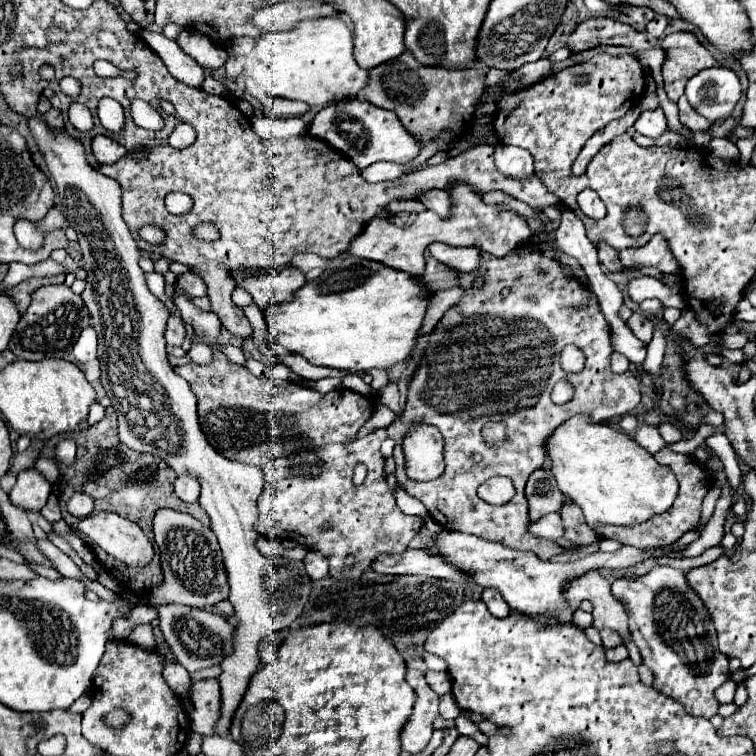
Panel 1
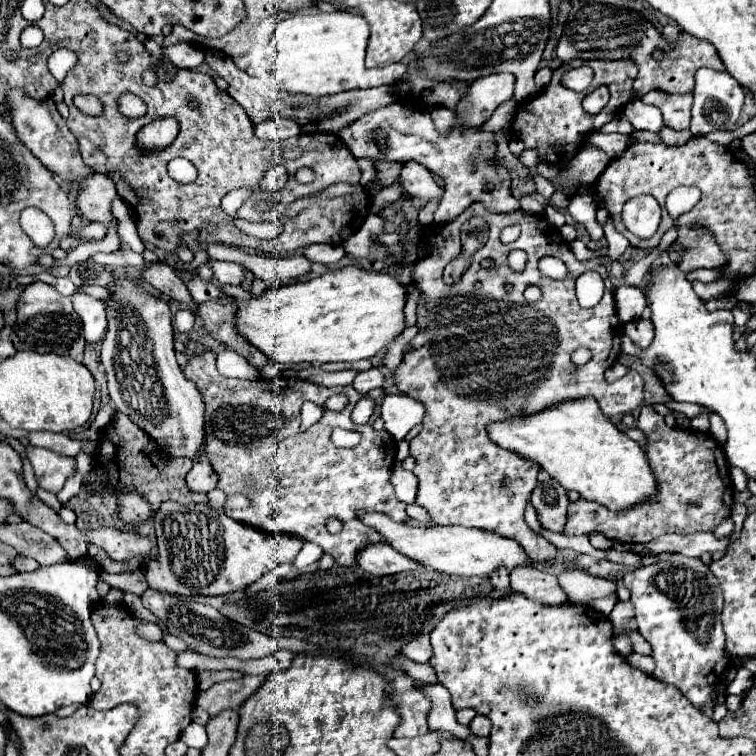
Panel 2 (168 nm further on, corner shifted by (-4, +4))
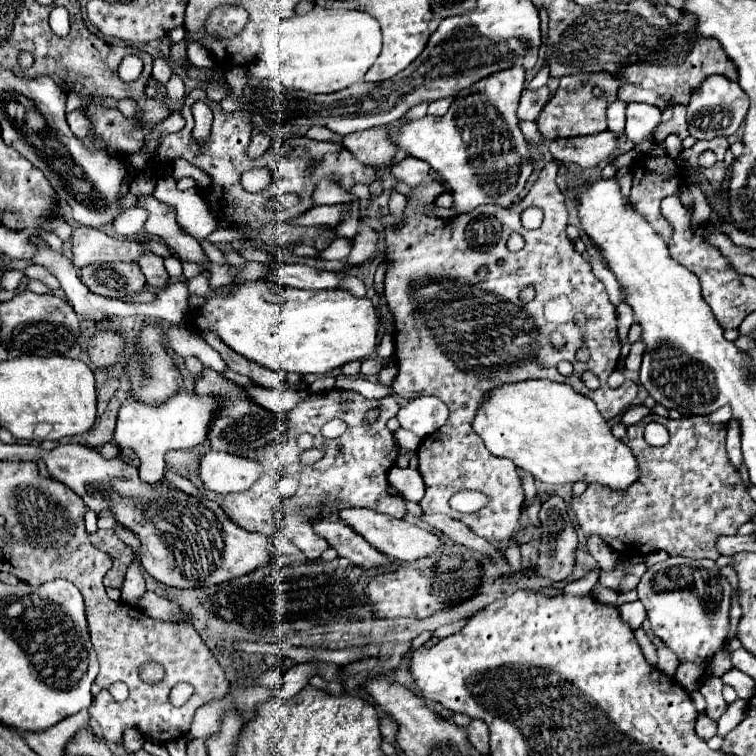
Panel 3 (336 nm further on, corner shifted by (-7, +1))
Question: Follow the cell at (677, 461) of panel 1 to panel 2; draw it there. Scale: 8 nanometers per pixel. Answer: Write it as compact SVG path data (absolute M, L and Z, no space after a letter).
M651 406L641 408L639 424L635 426L645 434L647 442L641 448L653 470L659 496L619 512L609 512L597 502L579 498L569 504L565 534L601 532L609 540L621 544L647 544L665 532L687 536L699 530L715 530L715 526L731 516L733 484L729 478L729 464L721 444L709 432L701 434L691 428L669 428L663 416Z

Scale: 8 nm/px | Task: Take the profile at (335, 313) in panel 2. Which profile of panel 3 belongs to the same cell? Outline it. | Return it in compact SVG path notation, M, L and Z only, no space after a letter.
M248 281L236 289L230 297L208 297L206 305L192 313L192 325L198 331L214 329L218 337L230 345L236 353L246 359L282 373L302 373L302 375L324 375L342 367L348 361L370 359L376 351L378 337L378 315L376 307L368 297L356 297L348 289L322 289L322 291L302 291L286 285L276 285L270 281Z

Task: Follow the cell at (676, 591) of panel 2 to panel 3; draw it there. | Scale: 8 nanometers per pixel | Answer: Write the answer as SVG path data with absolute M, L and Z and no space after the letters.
M670 557L668 561L652 565L640 579L638 587L638 599L644 603L650 627L658 639L662 639L664 645L668 645L676 655L680 663L694 663L704 665L708 663L718 651L726 645L726 635L730 631L730 603L732 603L732 587L728 579L720 573L716 563L712 559L688 559L688 557Z

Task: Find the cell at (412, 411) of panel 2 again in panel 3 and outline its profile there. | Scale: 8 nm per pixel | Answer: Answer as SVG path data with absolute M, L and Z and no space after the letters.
M416 397L398 411L396 419L402 429L408 429L424 439L446 423L448 407L438 397Z

